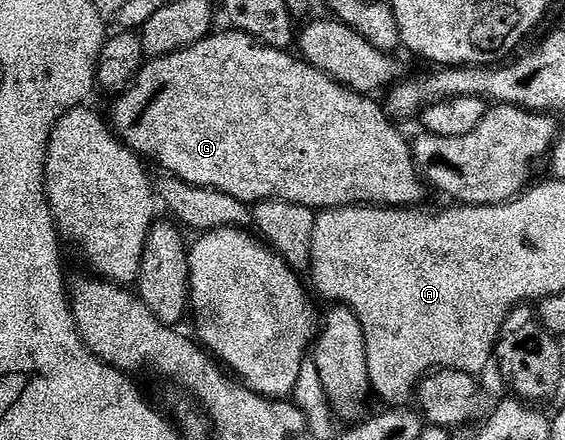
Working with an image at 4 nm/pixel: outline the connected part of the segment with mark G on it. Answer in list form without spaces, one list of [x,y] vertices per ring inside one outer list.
[[[238,30],[226,31],[216,31],[201,42],[180,52],[154,57],[150,62],[144,64],[138,78],[125,91],[114,97],[115,105],[111,108],[111,116],[109,115],[110,123],[113,125],[115,135],[136,156],[147,162],[156,160],[164,168],[162,170],[164,173],[202,188],[216,188],[249,206],[259,204],[262,200],[297,202],[312,210],[352,206],[410,208],[424,203],[423,188],[425,189],[425,184],[419,175],[418,168],[415,167],[412,145],[399,133],[398,126],[394,124],[396,121],[388,115],[380,101],[379,105],[370,95],[354,92],[352,88],[339,84],[332,76],[327,76],[321,70],[317,70],[298,55],[290,56],[292,54],[290,51],[281,48],[268,48],[267,45],[260,44],[252,36],[247,36]]]

